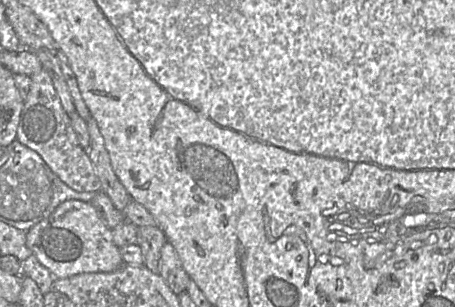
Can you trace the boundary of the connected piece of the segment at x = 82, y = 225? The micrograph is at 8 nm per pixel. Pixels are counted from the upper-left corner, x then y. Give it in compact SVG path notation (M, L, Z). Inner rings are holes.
M64 201L49 217L26 232L26 244L55 279L82 273L109 273L124 264L119 247L113 242L112 230L105 225L91 202Z

